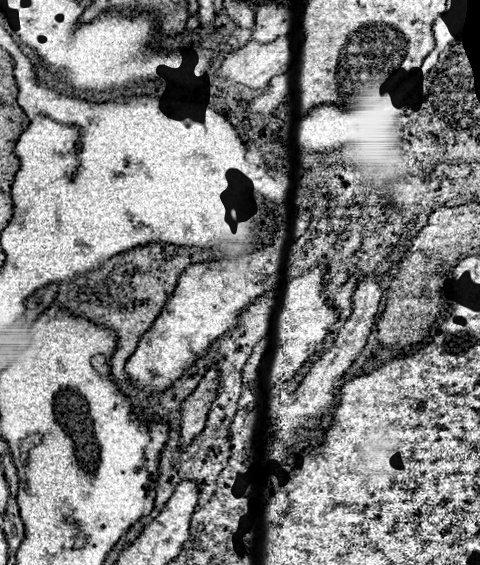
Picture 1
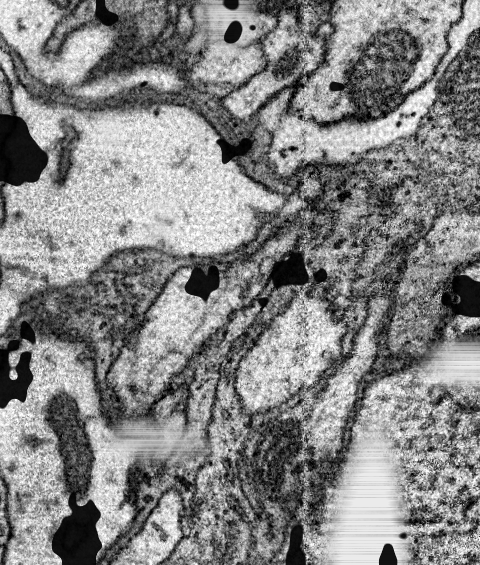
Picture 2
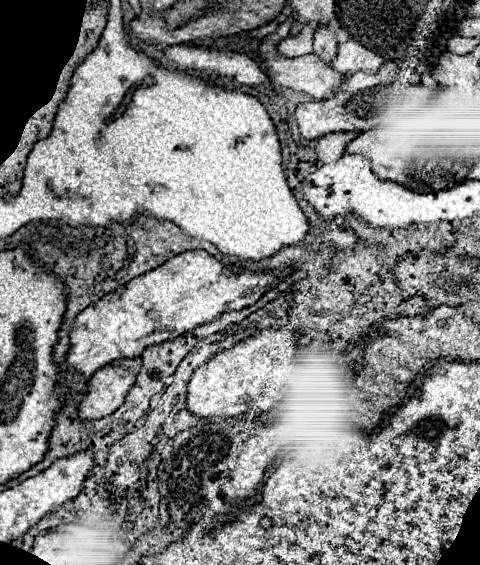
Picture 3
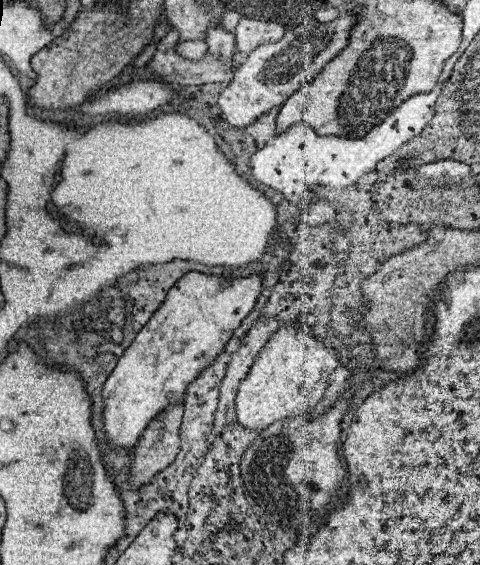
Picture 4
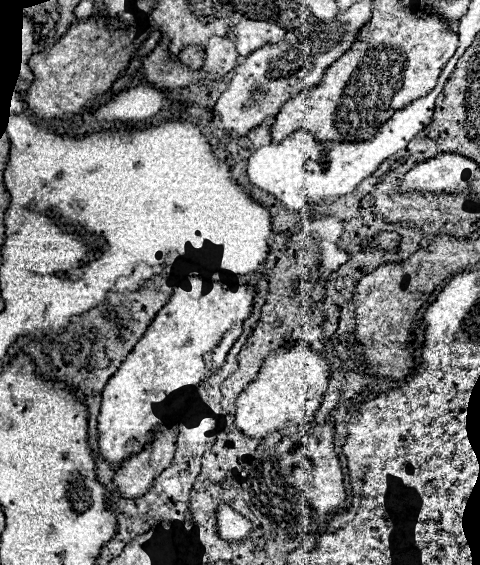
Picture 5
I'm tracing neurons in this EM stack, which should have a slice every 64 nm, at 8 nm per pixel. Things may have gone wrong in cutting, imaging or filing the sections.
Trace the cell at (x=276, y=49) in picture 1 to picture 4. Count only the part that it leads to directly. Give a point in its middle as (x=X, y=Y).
(x=168, y=67)

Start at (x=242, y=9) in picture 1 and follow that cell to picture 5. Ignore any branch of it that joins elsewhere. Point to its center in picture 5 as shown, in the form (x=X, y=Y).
(x=222, y=53)

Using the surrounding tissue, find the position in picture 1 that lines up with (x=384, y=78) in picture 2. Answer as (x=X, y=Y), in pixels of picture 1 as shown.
(x=366, y=77)

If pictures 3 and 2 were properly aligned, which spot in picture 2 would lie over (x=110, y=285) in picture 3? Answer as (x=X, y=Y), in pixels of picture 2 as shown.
(x=122, y=338)

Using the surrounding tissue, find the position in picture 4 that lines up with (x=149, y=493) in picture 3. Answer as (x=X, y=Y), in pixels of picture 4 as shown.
(x=243, y=512)

